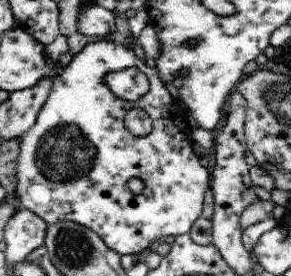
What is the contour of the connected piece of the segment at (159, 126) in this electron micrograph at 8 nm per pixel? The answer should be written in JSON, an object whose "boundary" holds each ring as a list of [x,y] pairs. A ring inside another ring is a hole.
{"boundary":[[[95,40],[90,41],[82,51],[73,56],[73,60],[68,63],[60,74],[56,74],[53,79],[53,87],[50,88],[50,94],[46,98],[46,102],[40,108],[40,112],[37,114],[35,123],[20,136],[19,157],[17,160],[17,196],[20,200],[20,206],[27,208],[30,212],[39,216],[42,220],[45,220],[47,224],[54,224],[58,221],[74,221],[80,223],[88,228],[91,228],[94,232],[101,236],[101,239],[106,243],[108,248],[114,249],[116,252],[123,254],[136,254],[142,253],[144,250],[148,250],[153,242],[156,242],[162,236],[180,236],[189,232],[192,225],[200,218],[202,214],[202,204],[204,204],[204,198],[206,192],[209,190],[211,184],[211,171],[210,168],[204,167],[198,156],[193,149],[194,140],[190,137],[190,126],[187,122],[187,115],[183,112],[182,106],[178,103],[168,89],[164,85],[164,81],[160,78],[157,69],[152,69],[146,62],[138,58],[134,53],[134,50],[124,44],[111,42],[110,40]],[[124,68],[138,68],[140,72],[144,72],[149,78],[149,90],[142,98],[132,101],[127,101],[114,95],[108,85],[106,85],[106,74],[108,72],[118,72],[118,70],[124,70]],[[132,108],[142,108],[145,110],[153,122],[152,131],[145,136],[134,136],[130,133],[126,127],[124,127],[124,116],[128,110]],[[131,178],[140,178],[144,181],[144,192],[139,196],[128,191],[128,181]]]}

